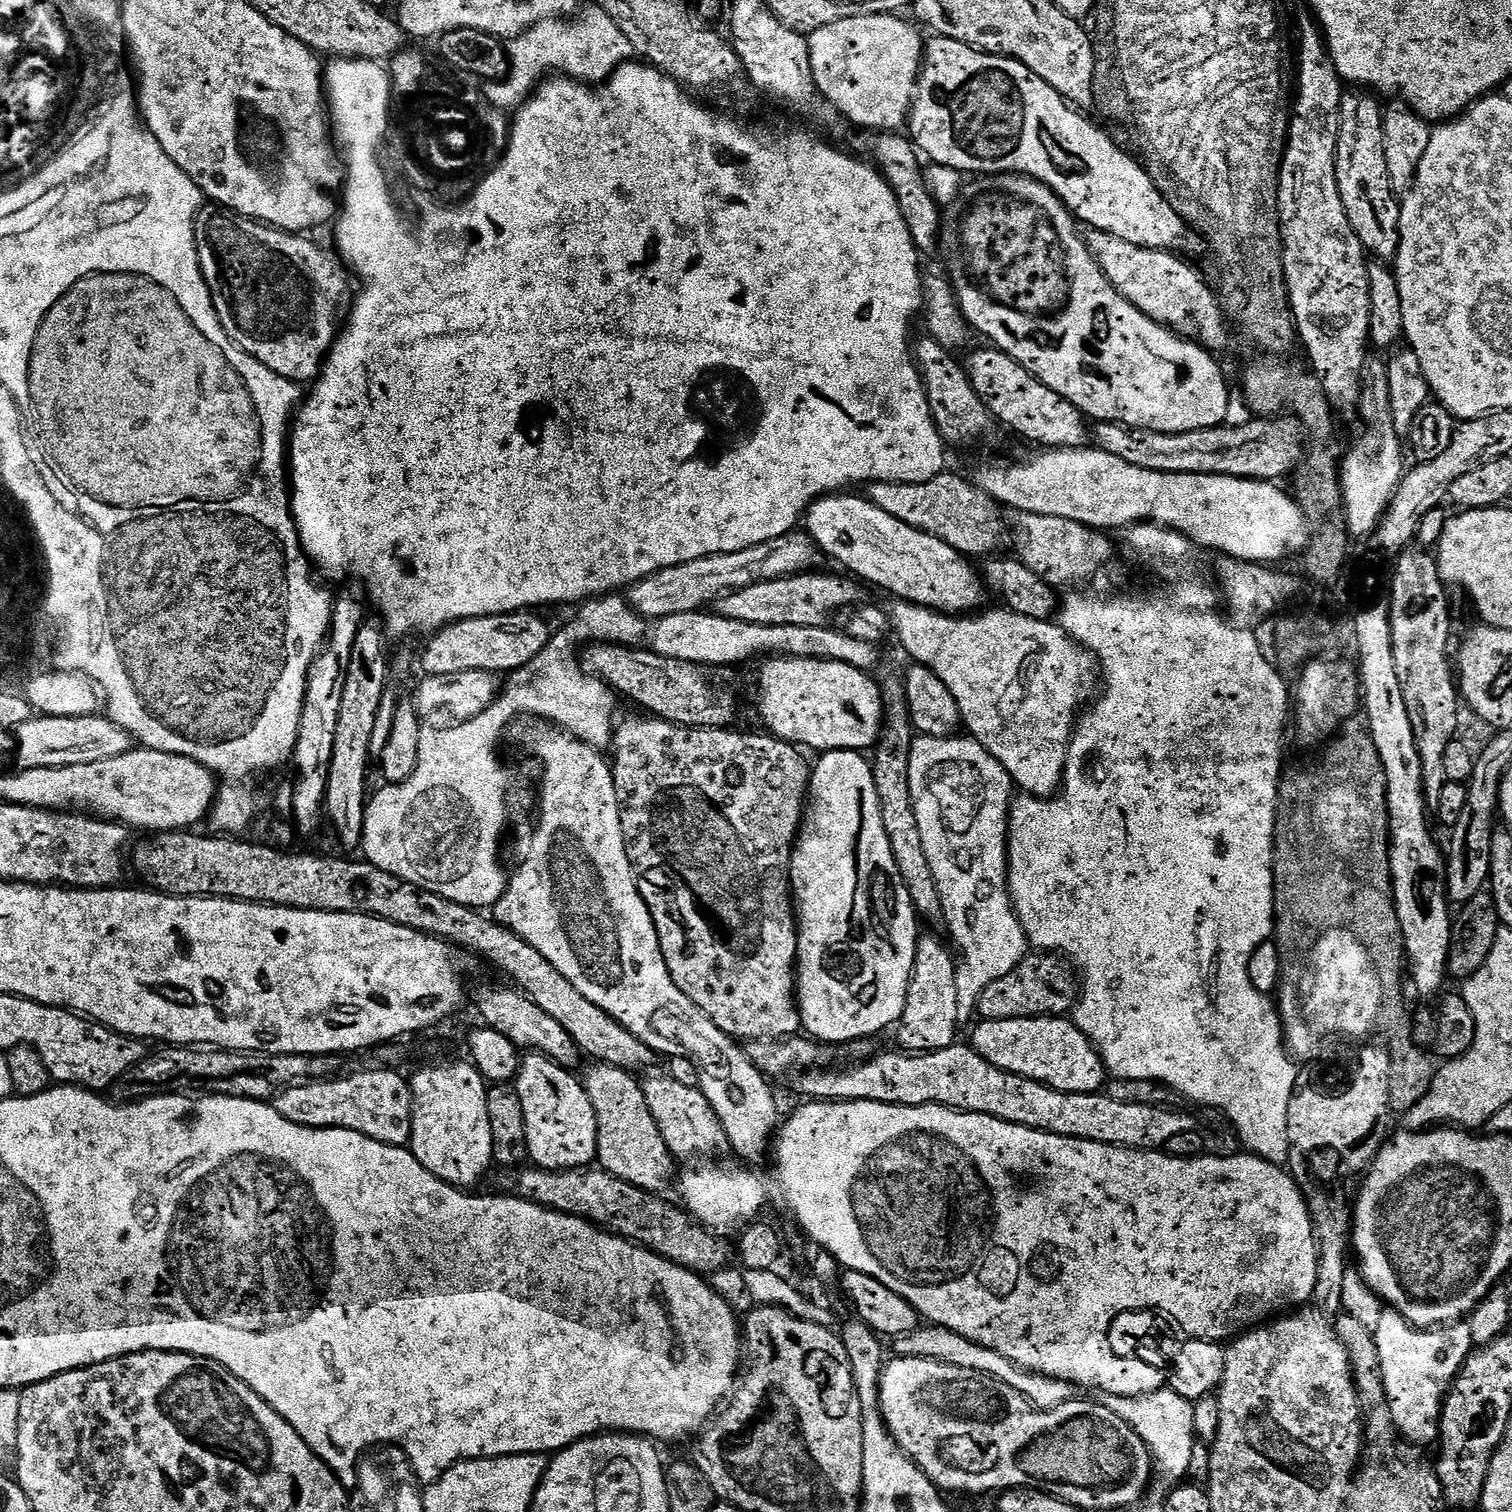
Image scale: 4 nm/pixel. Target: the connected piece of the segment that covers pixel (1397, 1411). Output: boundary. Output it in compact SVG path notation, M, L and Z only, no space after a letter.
M1384 1310L1380 1321L1374 1324L1374 1335L1380 1373L1397 1433L1412 1444L1435 1445L1440 1434L1444 1397L1474 1350L1470 1326L1467 1322L1457 1322L1425 1330L1414 1327L1400 1312Z

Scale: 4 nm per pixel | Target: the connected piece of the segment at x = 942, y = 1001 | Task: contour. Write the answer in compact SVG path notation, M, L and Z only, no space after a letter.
M928 932L919 937L916 942L916 962L912 971L912 981L906 994L906 1006L904 1013L900 1015L898 1027L895 1029L896 1036L900 1039L899 1047L908 1054L922 1052L937 1052L943 1048L949 1048L957 1043L956 1031L960 1028L962 1017L958 1008L958 978L956 977L957 957L935 936Z

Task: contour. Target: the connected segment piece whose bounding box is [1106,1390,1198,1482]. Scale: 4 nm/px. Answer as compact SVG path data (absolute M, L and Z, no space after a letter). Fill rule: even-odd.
M1171 1390L1148 1392L1138 1396L1110 1396L1106 1400L1107 1406L1122 1422L1134 1428L1144 1439L1149 1453L1160 1468L1168 1476L1173 1476L1176 1482L1183 1481L1189 1475L1194 1464L1196 1443L1198 1441L1195 1430L1195 1410L1193 1401L1180 1397Z

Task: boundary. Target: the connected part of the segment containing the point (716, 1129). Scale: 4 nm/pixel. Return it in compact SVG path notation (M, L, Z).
M667 1074L645 1079L643 1086L646 1104L650 1106L660 1133L677 1161L683 1162L691 1156L720 1156L729 1151L730 1143L722 1122L699 1088L682 1086L682 1082L674 1082L674 1078Z

